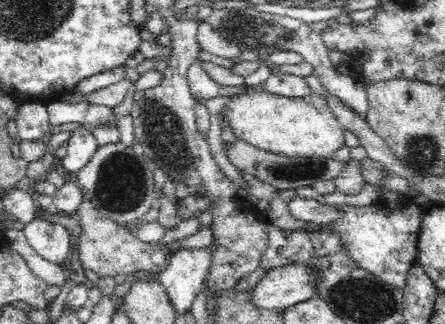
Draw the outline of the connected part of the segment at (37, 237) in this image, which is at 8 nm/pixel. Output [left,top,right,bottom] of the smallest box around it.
[24,218,74,265]

